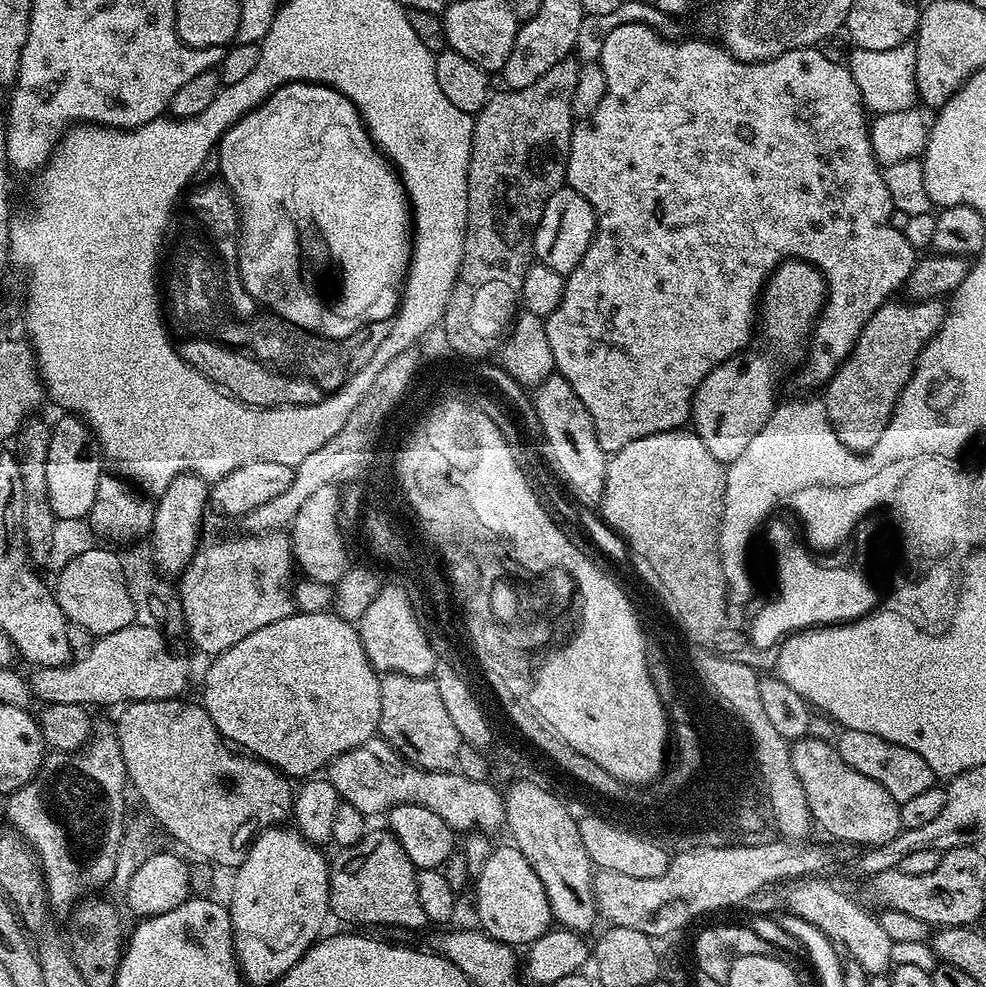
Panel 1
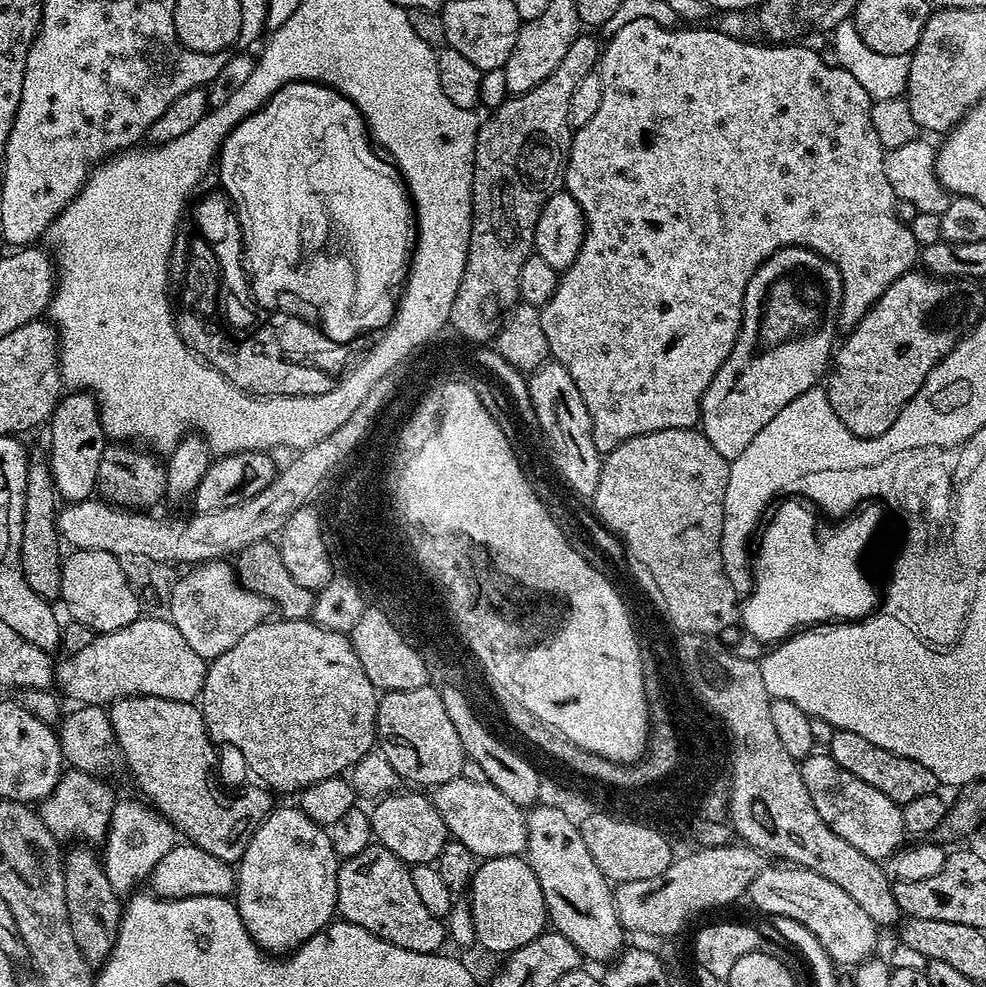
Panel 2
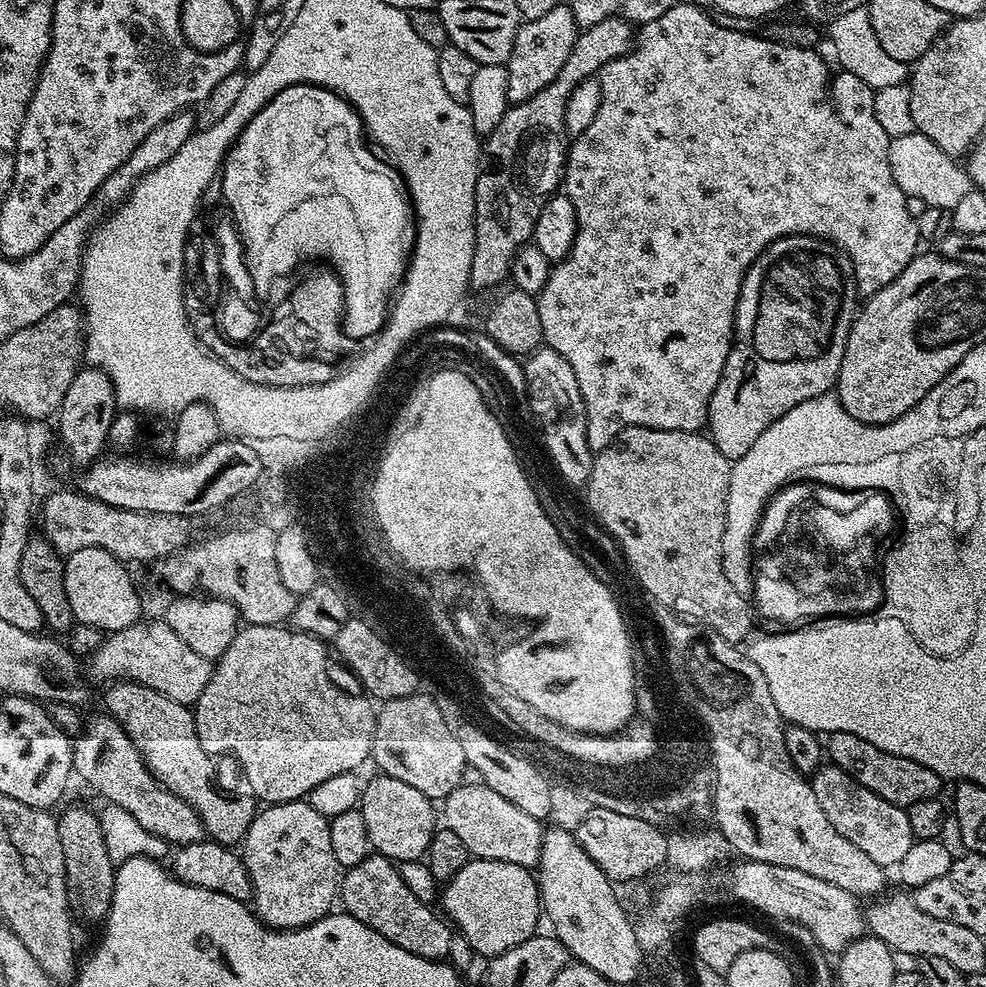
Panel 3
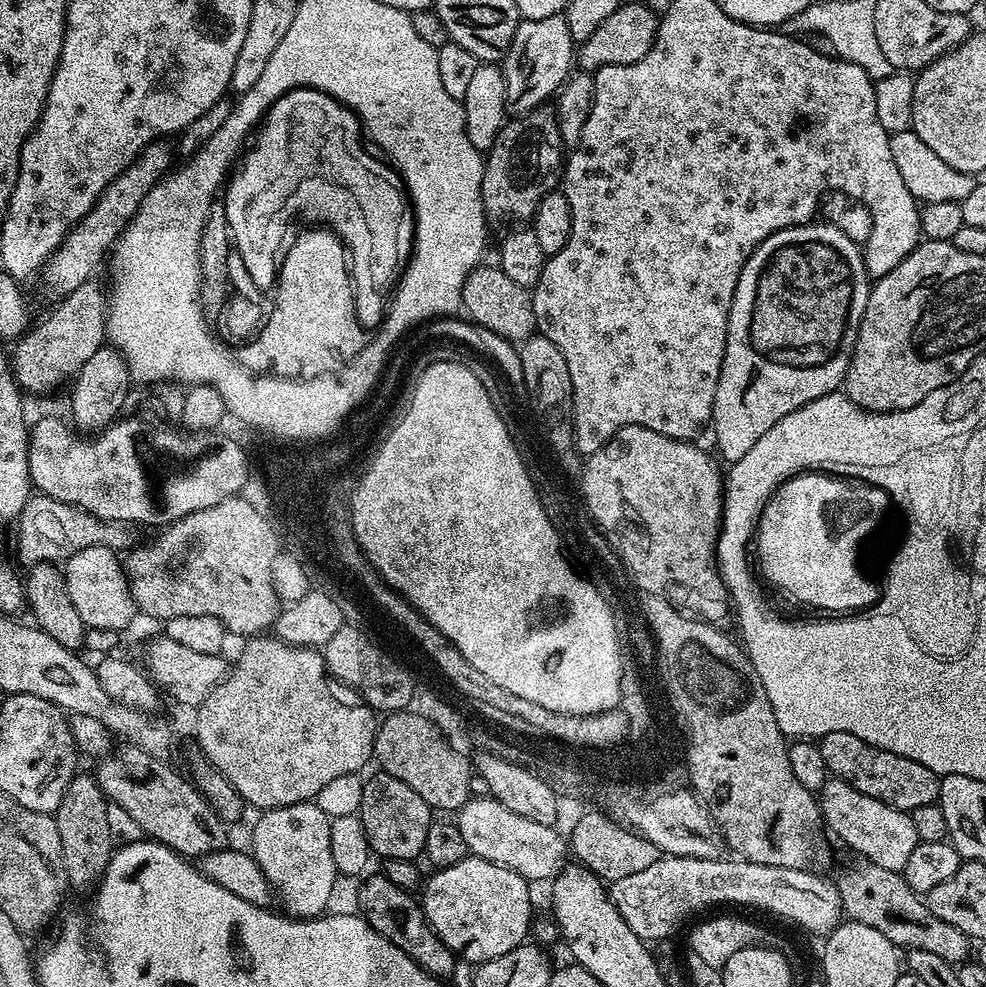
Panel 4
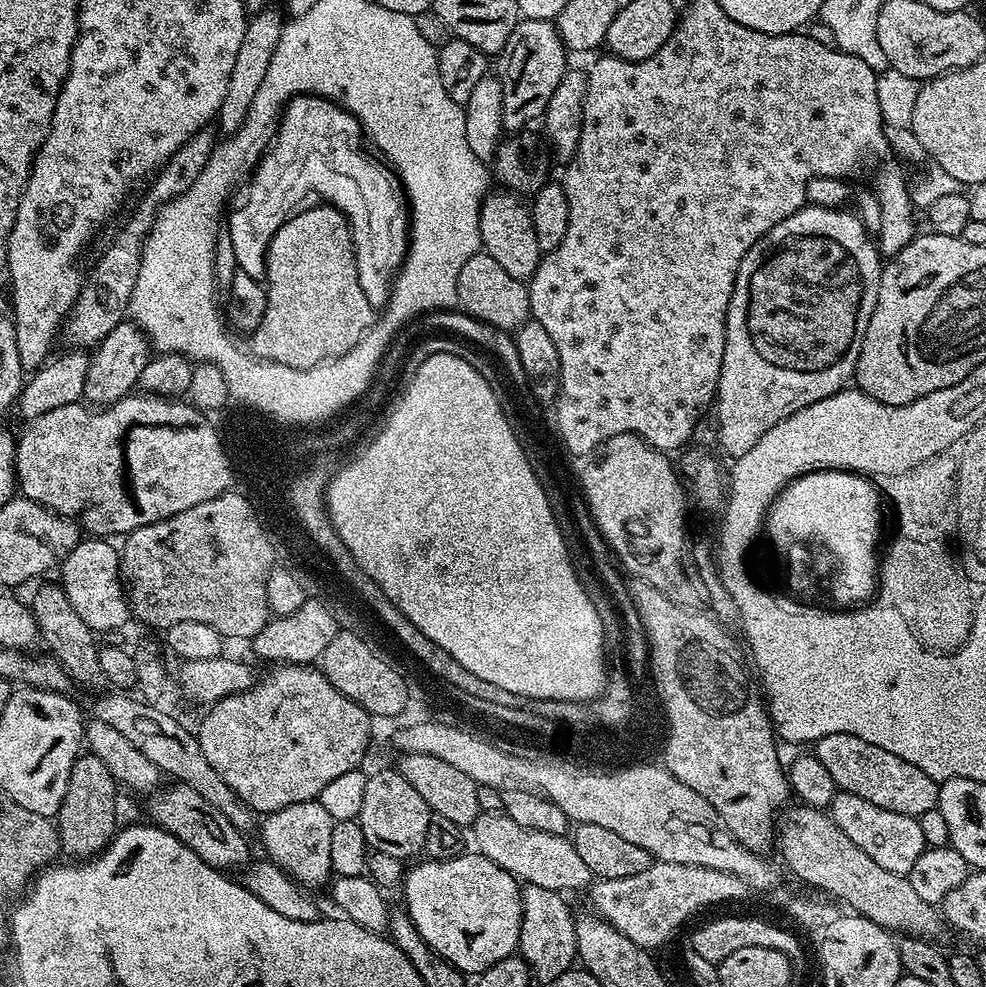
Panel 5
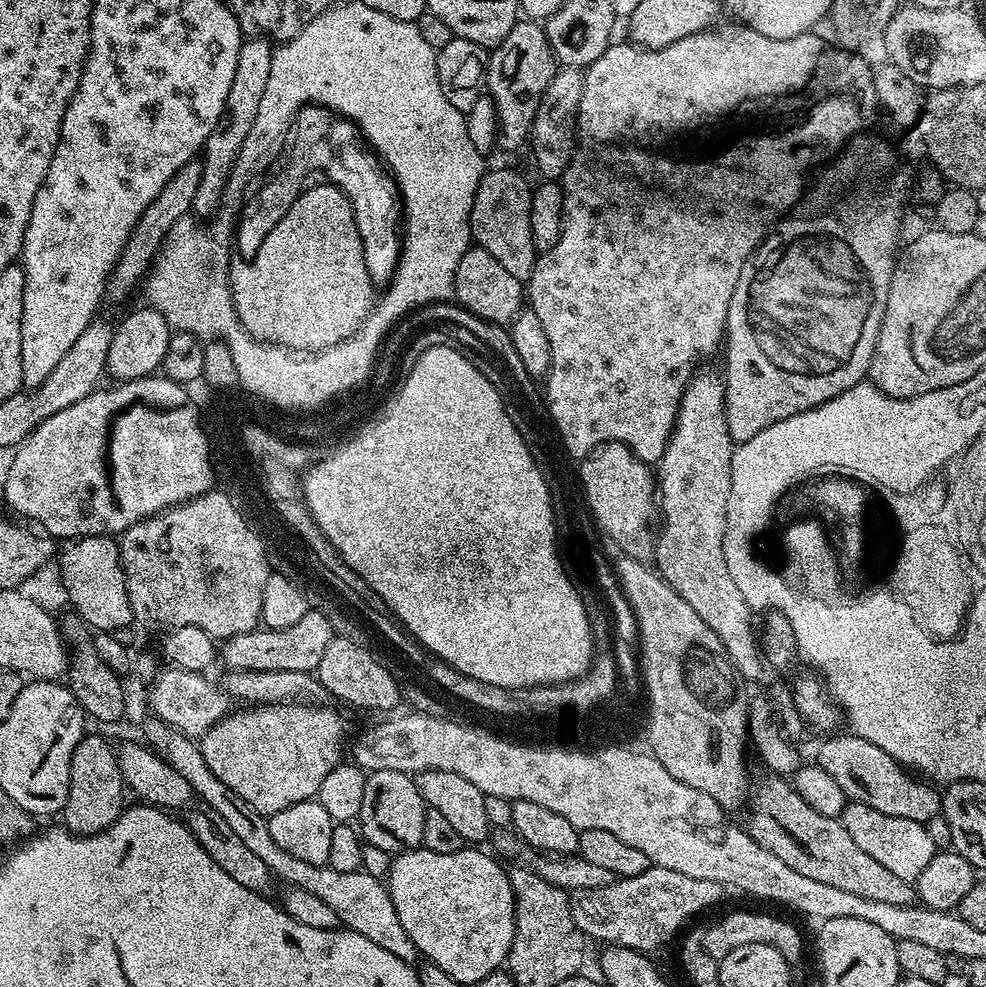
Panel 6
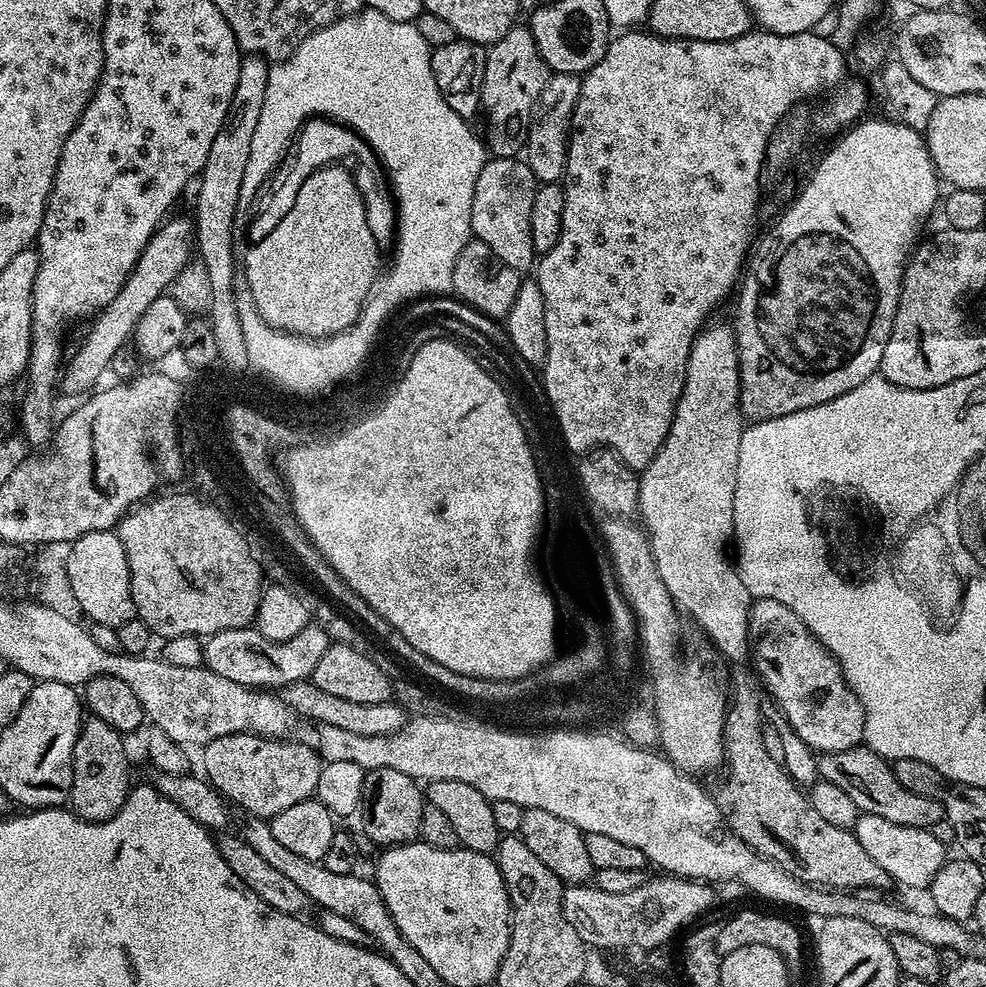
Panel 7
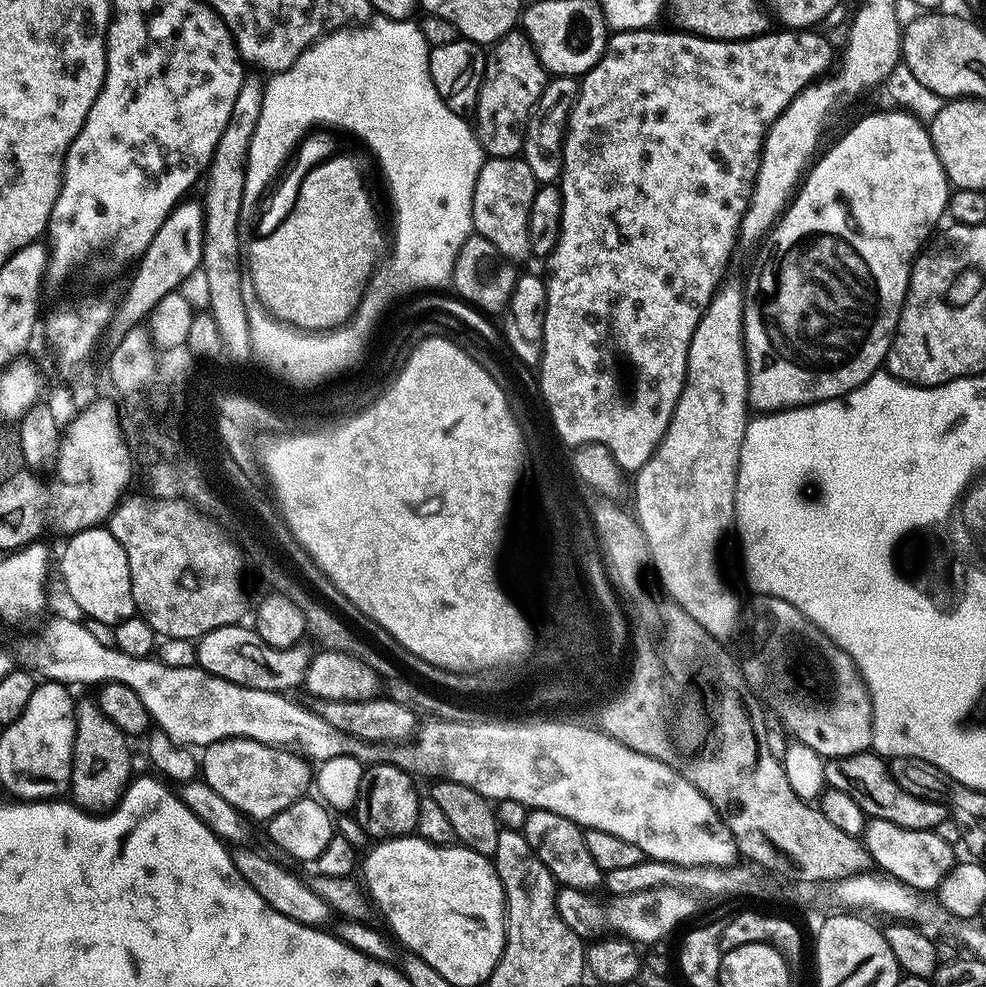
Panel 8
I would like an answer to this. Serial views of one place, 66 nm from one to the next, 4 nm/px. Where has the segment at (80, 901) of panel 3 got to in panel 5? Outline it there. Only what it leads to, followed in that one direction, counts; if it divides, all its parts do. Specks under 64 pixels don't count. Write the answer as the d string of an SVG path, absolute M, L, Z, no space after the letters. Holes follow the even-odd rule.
M91 754L77 756L66 782L66 798L62 798L62 806L54 817L65 857L91 858L100 855L107 848L118 831L114 812L117 793L116 780L110 774L106 762L102 762L102 758Z

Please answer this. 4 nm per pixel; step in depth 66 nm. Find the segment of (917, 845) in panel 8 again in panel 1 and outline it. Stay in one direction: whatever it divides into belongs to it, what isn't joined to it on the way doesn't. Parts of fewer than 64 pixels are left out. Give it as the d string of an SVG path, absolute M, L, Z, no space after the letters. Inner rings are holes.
M805 738L791 745L794 774L798 774L798 782L802 782L802 790L806 790L806 802L812 811L812 819L817 829L829 832L836 840L845 840L848 844L860 844L864 848L877 848L890 842L902 830L900 827L900 805L874 778L866 778L866 774L858 774L836 753L835 747L824 740Z

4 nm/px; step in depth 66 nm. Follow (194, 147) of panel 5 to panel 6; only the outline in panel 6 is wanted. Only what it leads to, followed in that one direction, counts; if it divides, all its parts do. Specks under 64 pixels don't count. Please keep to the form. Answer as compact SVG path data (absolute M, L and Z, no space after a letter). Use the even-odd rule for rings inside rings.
M199 159L186 162L186 166L182 166L182 170L178 170L178 174L174 174L174 178L170 178L170 182L166 182L166 186L162 186L162 194L158 194L158 198L154 198L154 202L150 202L150 206L146 206L142 218L138 218L138 222L130 234L123 254L118 258L116 265L112 267L112 274L108 277L106 289L109 297L113 296L116 300L124 300L131 294L136 280L143 281L145 279L146 273L149 271L152 261L156 259L156 253L159 252L160 245L163 244L169 229L181 217L192 212L194 194L198 194L203 169L204 165Z

